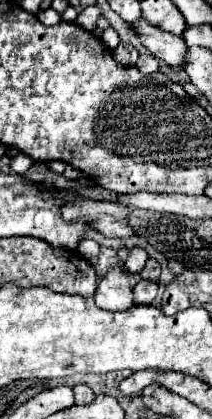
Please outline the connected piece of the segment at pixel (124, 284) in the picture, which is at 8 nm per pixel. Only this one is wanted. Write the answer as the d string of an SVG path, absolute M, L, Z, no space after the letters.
M121 248L118 251L118 259L120 265L112 265L106 275L100 279L94 301L100 309L108 309L108 311L124 311L130 309L134 305L132 301L132 287L130 287L130 279L124 267L124 261L128 256L128 250Z

